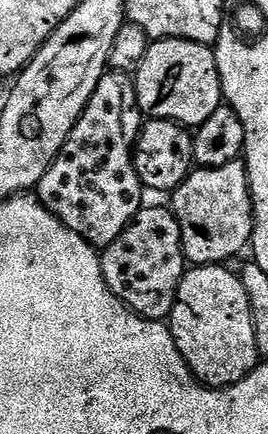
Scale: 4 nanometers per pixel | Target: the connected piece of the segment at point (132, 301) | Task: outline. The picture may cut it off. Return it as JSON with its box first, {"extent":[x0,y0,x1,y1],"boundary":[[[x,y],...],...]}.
{"extent":[100,206,187,321],"boundary":[[[143,206],[123,230],[123,234],[119,234],[119,238],[115,238],[115,242],[111,242],[100,253],[100,258],[103,282],[107,282],[111,294],[115,294],[115,298],[119,298],[136,316],[142,316],[148,320],[168,321],[169,312],[175,306],[177,288],[181,285],[181,280],[187,271],[179,222],[168,207],[149,208],[149,206]]]}

